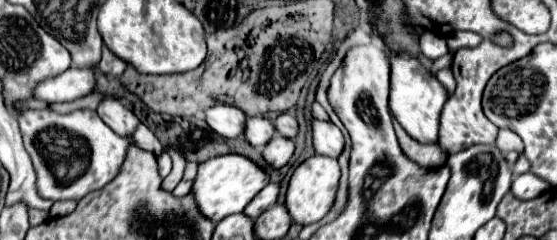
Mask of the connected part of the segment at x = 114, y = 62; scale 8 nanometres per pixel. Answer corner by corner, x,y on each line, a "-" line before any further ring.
104,47
102,49
102,59
100,59
100,63
98,63
98,69
104,73
104,75
120,75
120,73
124,73
124,69
126,69
126,63
120,59
120,57
116,57
108,47

